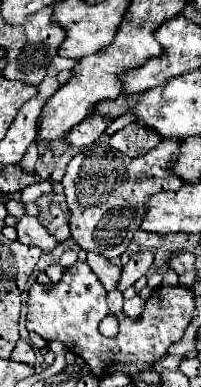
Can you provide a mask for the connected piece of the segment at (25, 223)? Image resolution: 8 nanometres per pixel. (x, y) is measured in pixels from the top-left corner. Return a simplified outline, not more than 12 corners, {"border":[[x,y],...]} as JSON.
{"border":[[36,216],[16,224],[18,242],[50,252],[56,238]]}

